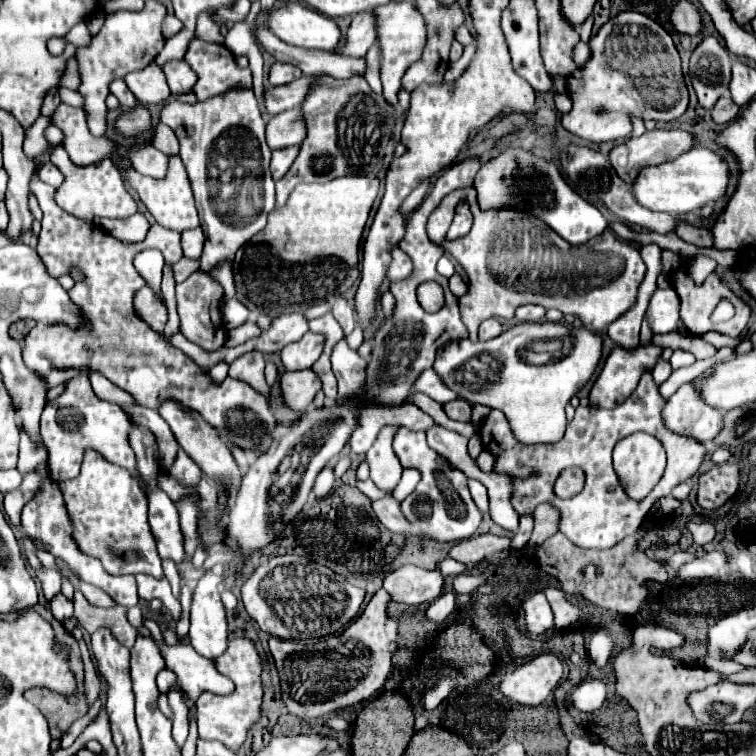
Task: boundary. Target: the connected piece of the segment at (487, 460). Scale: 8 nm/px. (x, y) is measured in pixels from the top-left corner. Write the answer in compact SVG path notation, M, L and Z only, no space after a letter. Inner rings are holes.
M485 449L482 450L482 452L476 459L477 465L484 472L491 471L493 469L494 461L495 458L493 454L491 454L491 452Z

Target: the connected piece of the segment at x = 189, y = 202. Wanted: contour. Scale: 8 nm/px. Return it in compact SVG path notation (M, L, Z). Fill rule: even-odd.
M169 156L169 168L167 168L167 176L163 180L155 180L149 176L141 176L137 174L137 170L129 164L127 158L117 158L115 160L119 172L123 174L123 178L131 184L131 188L137 192L139 200L145 204L145 208L149 210L149 214L157 220L157 224L183 232L187 228L195 228L199 226L199 216L197 216L197 208L195 208L195 198L193 198L193 190L185 172L185 166L181 162L179 156Z

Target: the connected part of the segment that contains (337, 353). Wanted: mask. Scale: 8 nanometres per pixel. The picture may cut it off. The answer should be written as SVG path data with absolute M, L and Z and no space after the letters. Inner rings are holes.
M345 340L335 344L335 348L331 352L331 366L333 366L333 374L339 382L341 398L361 392L367 360L363 360L355 350L349 350Z

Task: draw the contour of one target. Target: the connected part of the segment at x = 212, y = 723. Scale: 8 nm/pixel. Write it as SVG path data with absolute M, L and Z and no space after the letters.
M235 638L235 640L229 640L227 650L221 656L217 656L215 666L221 674L233 680L237 688L229 696L217 696L217 694L203 692L197 698L198 735L205 740L219 740L227 748L237 750L245 742L249 728L259 718L259 708L261 708L261 698L263 698L261 658L255 652L255 646L251 640Z

